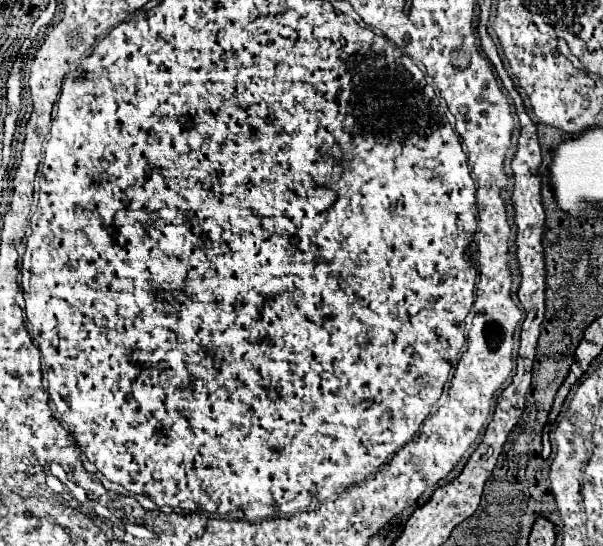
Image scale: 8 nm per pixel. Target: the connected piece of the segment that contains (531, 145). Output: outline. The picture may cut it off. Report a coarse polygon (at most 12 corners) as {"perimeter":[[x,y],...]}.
{"perimeter":[[484,28],[482,50],[520,118],[514,172],[518,298],[518,354],[534,358],[544,318],[540,144],[522,98]]}

